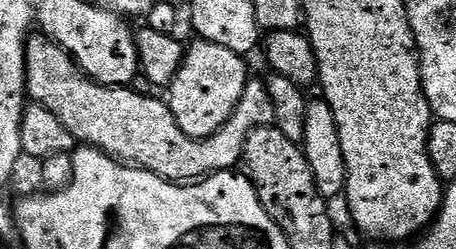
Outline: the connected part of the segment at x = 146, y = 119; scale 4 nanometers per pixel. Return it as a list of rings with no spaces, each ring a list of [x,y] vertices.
[[[40,33],[30,34],[25,40],[25,90],[32,102],[51,109],[82,144],[97,147],[130,167],[143,167],[169,183],[182,185],[204,180],[219,171],[234,170],[244,160],[247,137],[255,129],[271,127],[277,122],[268,82],[253,77],[228,121],[211,137],[192,139],[179,129],[164,98],[140,95],[130,86],[108,87],[106,83],[96,83],[69,52]]]

